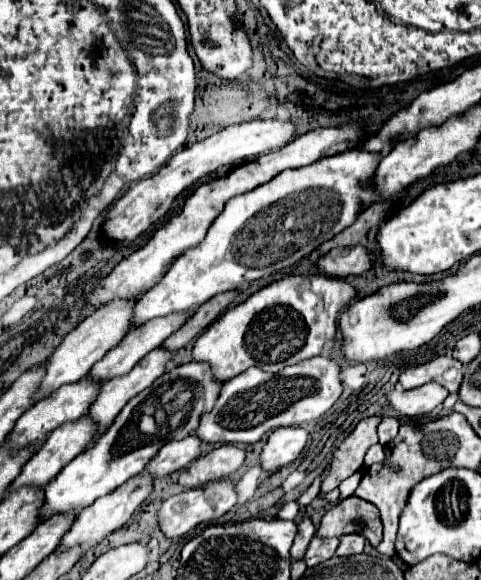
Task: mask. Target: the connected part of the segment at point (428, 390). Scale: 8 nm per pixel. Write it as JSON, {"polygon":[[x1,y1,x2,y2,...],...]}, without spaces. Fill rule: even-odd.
{"polygon":[[397,383,394,391,386,395,388,405,398,413,398,417,414,417,422,413,430,413,446,399,446,389,442,385,428,383,424,387,405,390]]}

